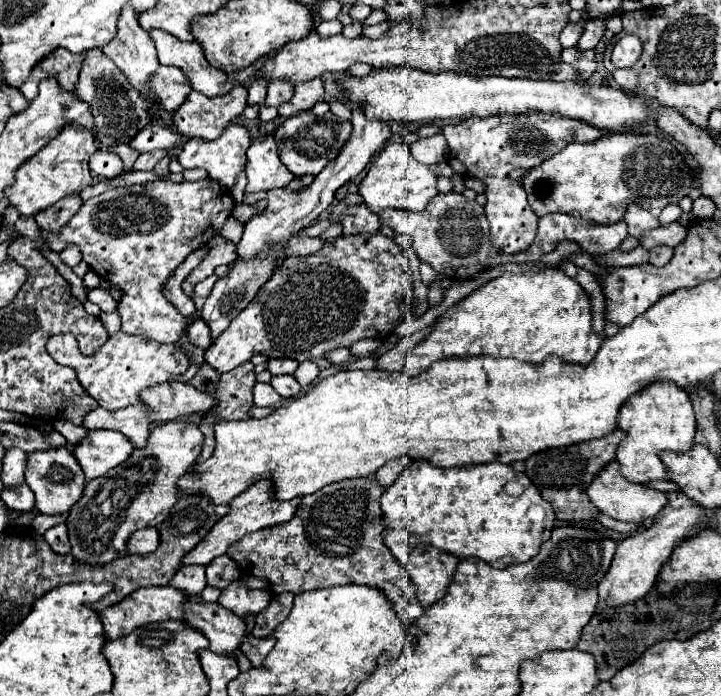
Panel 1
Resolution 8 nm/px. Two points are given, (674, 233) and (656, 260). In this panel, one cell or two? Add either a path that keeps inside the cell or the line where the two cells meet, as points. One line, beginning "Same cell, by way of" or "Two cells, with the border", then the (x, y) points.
Two cells, with the border (649, 251), (658, 245), (670, 246), (674, 249)

